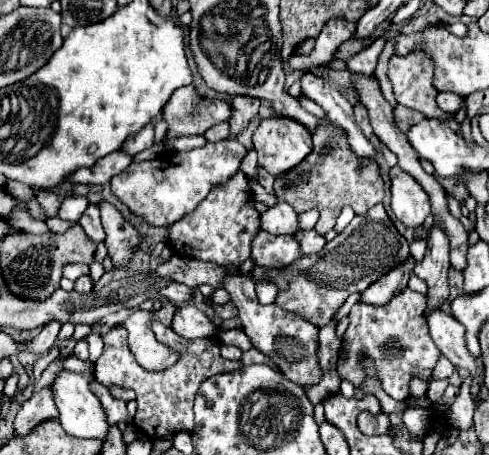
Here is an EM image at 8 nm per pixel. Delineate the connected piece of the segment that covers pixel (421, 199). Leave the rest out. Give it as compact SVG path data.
M398 166L390 168L390 180L392 180L392 212L396 218L410 226L418 228L424 224L424 220L432 214L430 198L422 190L422 186L404 170Z

